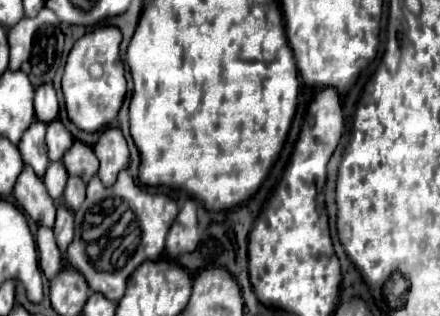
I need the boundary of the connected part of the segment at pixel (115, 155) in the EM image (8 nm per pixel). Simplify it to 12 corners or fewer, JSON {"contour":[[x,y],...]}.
{"contour":[[107,128],[93,146],[99,178],[111,186],[129,160],[119,128]]}

